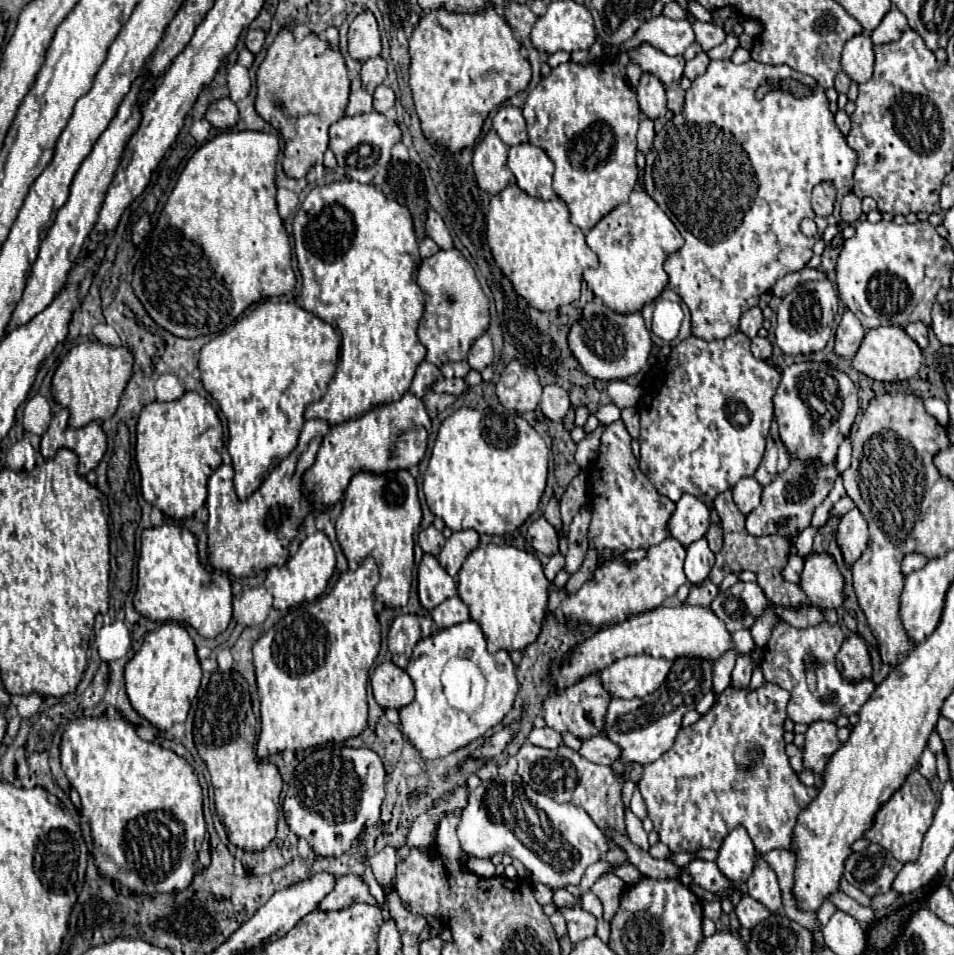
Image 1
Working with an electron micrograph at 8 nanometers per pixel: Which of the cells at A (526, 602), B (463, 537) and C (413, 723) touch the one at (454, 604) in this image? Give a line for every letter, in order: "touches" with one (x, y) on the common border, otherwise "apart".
A: touches (464, 605)
B: apart
C: touches (454, 624)

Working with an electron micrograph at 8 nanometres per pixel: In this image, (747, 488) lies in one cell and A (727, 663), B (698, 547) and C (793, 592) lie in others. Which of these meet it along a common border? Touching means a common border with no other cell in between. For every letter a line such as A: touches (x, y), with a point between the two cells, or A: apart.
A: apart
B: apart
C: touches (736, 504)

